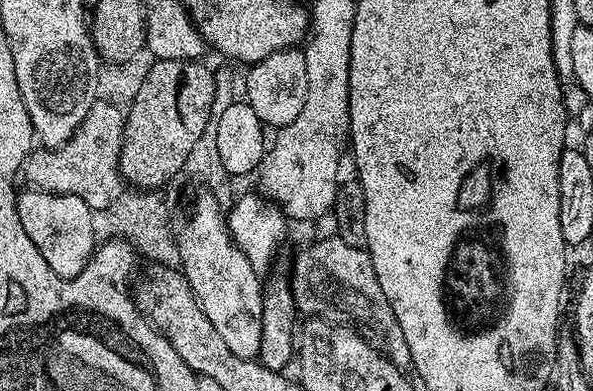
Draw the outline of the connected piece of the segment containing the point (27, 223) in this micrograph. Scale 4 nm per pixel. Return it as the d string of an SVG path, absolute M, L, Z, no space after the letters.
M25 188L16 198L18 219L22 219L22 227L26 235L34 242L34 247L50 263L50 271L62 279L74 279L74 275L82 275L86 263L90 263L92 254L98 248L98 240L91 223L92 208L78 195L58 195L42 193L38 189Z

